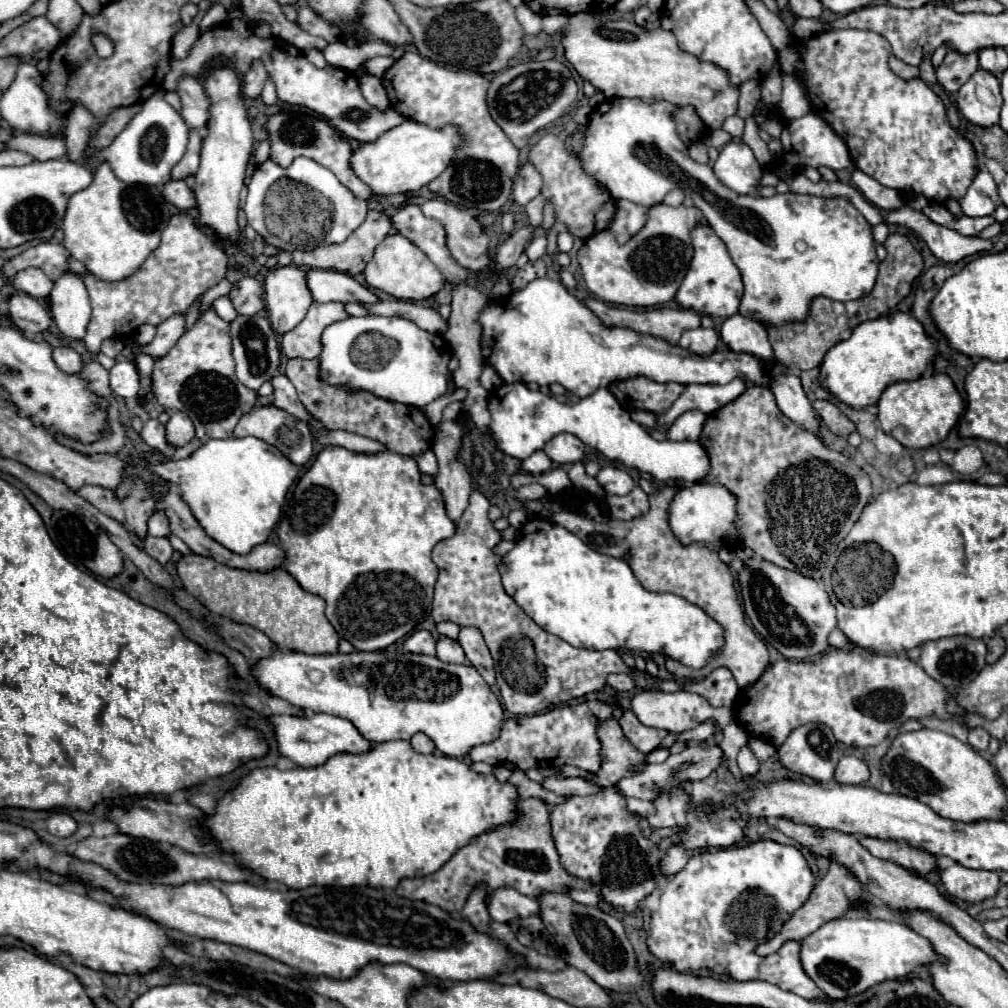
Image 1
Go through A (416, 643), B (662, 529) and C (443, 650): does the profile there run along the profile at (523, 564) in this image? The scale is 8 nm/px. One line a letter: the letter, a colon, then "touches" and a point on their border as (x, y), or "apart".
A: apart
B: touches (653, 592)
C: apart

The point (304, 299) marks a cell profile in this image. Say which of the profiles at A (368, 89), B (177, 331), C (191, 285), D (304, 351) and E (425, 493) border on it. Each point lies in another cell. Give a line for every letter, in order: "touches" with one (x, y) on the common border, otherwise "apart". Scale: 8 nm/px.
A: apart
B: apart
C: apart
D: touches (299, 321)
E: apart

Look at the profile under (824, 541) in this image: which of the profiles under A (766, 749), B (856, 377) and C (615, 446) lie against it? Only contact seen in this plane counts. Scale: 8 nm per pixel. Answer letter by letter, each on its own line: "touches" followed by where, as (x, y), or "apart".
A: apart
B: apart
C: touches (708, 459)

